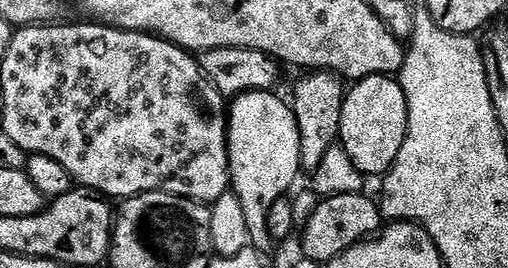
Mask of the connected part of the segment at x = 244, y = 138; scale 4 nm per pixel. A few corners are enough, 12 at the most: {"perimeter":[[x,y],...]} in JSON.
{"perimeter":[[251,90],[228,116],[230,190],[251,245],[302,174],[293,107]]}

